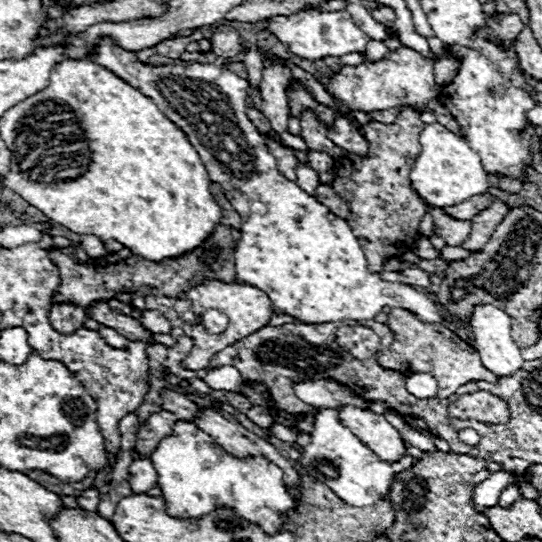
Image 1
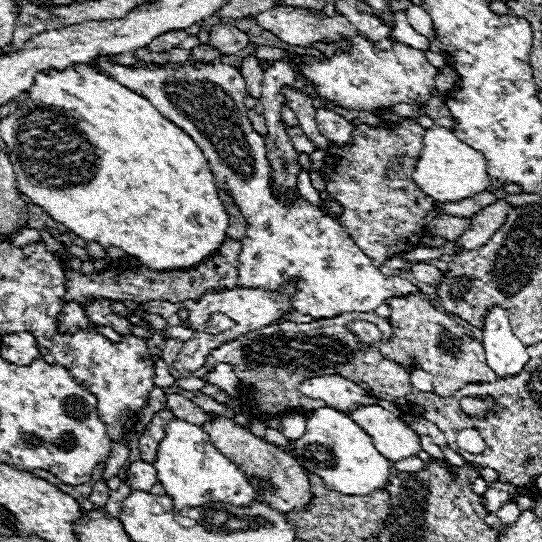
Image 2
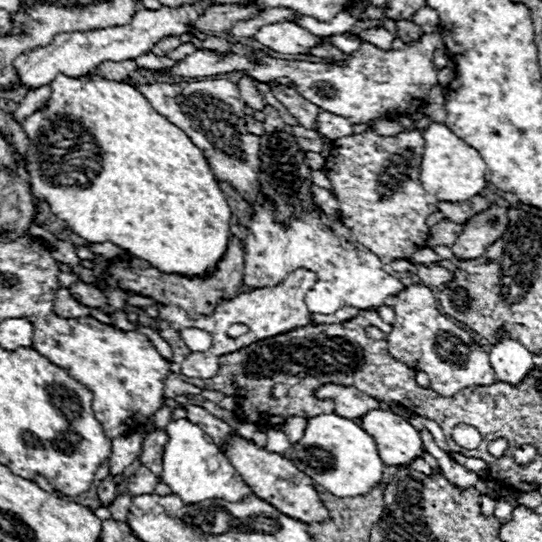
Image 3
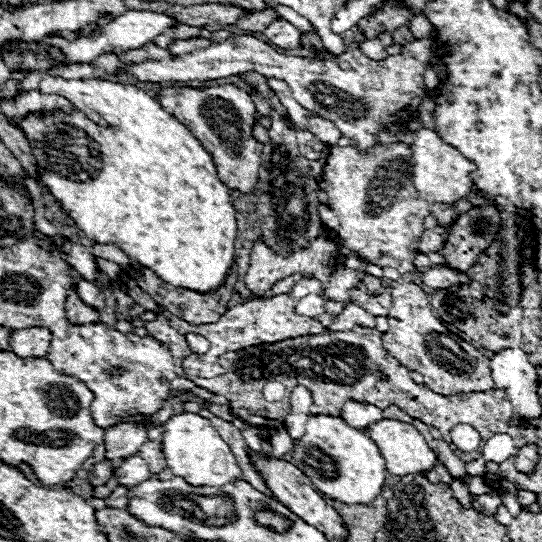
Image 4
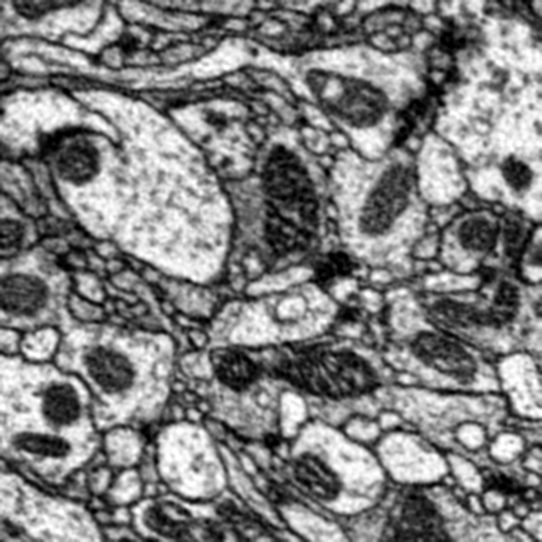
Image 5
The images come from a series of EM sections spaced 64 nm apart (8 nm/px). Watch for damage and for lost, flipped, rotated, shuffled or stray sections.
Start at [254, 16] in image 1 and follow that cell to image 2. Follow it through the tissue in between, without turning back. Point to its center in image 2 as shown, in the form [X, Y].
[250, 2]

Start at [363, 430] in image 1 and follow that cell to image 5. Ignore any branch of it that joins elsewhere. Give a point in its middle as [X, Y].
[410, 460]

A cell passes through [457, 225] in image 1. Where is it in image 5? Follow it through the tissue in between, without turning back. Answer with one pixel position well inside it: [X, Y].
[428, 248]

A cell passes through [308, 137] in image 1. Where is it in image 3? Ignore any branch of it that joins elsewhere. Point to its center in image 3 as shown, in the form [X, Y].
[307, 113]

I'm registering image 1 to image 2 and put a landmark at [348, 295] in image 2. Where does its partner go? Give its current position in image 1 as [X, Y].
[348, 299]

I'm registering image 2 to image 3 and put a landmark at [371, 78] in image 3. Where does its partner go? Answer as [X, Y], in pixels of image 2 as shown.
[365, 73]

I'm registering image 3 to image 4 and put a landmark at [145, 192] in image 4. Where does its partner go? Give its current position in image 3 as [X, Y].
[141, 190]

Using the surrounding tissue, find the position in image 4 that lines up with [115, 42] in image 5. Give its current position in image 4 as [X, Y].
[108, 35]

